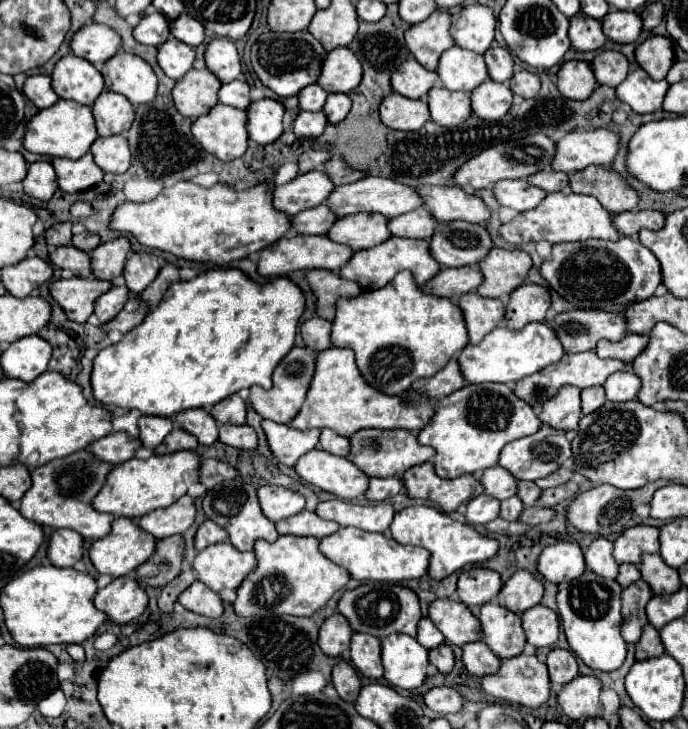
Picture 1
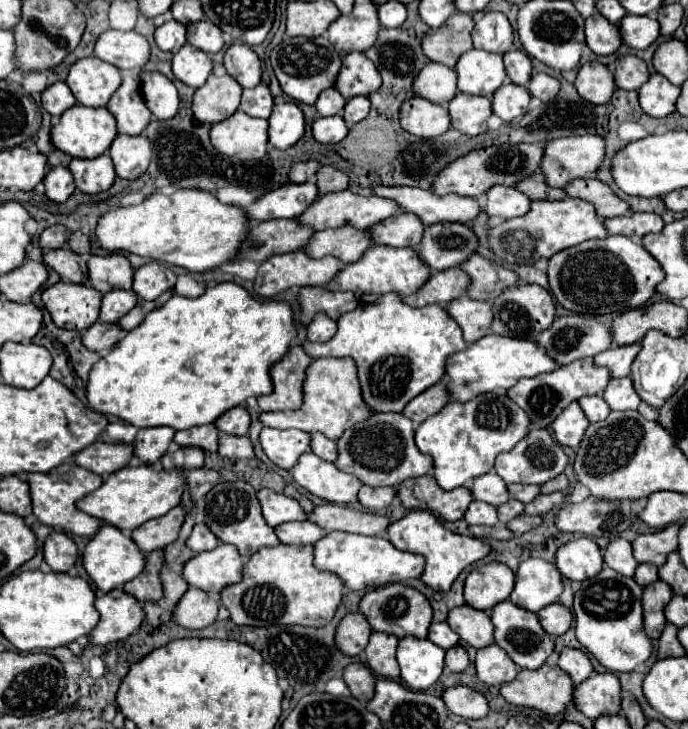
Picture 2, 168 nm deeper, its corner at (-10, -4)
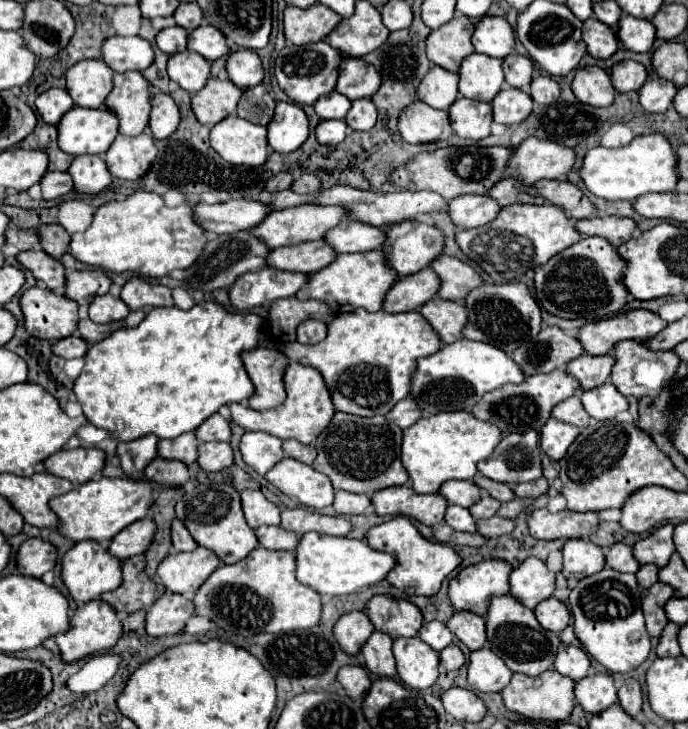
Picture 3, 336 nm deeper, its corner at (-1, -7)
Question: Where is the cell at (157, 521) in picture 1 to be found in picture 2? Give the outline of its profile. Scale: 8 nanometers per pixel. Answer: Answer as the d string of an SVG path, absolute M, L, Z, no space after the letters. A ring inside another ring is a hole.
M178 505L170 509L166 515L146 521L132 533L132 541L138 545L142 553L150 553L154 549L164 549L166 545L178 539L178 531L184 521L184 509Z

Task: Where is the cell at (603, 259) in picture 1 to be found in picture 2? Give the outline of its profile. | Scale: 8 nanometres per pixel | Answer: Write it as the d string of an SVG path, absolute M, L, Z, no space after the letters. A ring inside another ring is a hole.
M610 235L602 241L584 241L556 253L548 261L548 283L556 301L580 315L624 313L628 307L642 307L664 279L660 263L638 243L622 235Z

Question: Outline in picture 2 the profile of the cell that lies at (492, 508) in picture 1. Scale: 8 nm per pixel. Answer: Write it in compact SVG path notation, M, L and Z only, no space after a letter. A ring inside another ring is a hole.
M472 501L464 513L464 521L468 525L496 525L498 515L494 505L486 505L482 501Z

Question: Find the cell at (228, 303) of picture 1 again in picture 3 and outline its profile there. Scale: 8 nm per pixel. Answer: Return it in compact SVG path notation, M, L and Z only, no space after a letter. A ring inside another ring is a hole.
M199 302L195 304L191 310L179 310L177 306L163 306L163 308L153 308L145 320L135 326L135 328L119 328L115 330L111 336L107 336L105 340L97 342L91 346L91 352L85 356L85 368L83 372L79 374L79 378L75 380L75 386L73 386L73 392L87 416L87 420L91 424L95 424L97 428L103 428L103 430L109 430L113 436L119 436L119 440L135 440L139 436L145 436L145 434L155 434L159 438L175 438L179 436L181 432L191 432L191 430L197 430L199 424L203 420L207 420L211 414L215 414L223 404L229 404L229 402L241 402L241 400L247 400L255 394L255 386L251 382L251 378L247 376L245 368L243 368L243 360L241 360L241 354L243 350L255 350L259 348L261 340L265 340L267 332L265 332L265 320L257 314L237 314L237 312L227 312L221 304L217 302Z

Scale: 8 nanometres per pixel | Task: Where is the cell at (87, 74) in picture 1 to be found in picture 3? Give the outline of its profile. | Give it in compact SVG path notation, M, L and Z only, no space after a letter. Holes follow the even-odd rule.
M81 60L67 74L67 92L77 106L101 108L113 88L113 72L103 60Z

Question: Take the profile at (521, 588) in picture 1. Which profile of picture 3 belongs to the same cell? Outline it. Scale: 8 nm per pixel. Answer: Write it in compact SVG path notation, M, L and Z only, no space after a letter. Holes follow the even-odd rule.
M525 558L511 572L511 592L515 600L527 608L535 608L545 598L551 598L555 590L555 574L539 558Z

